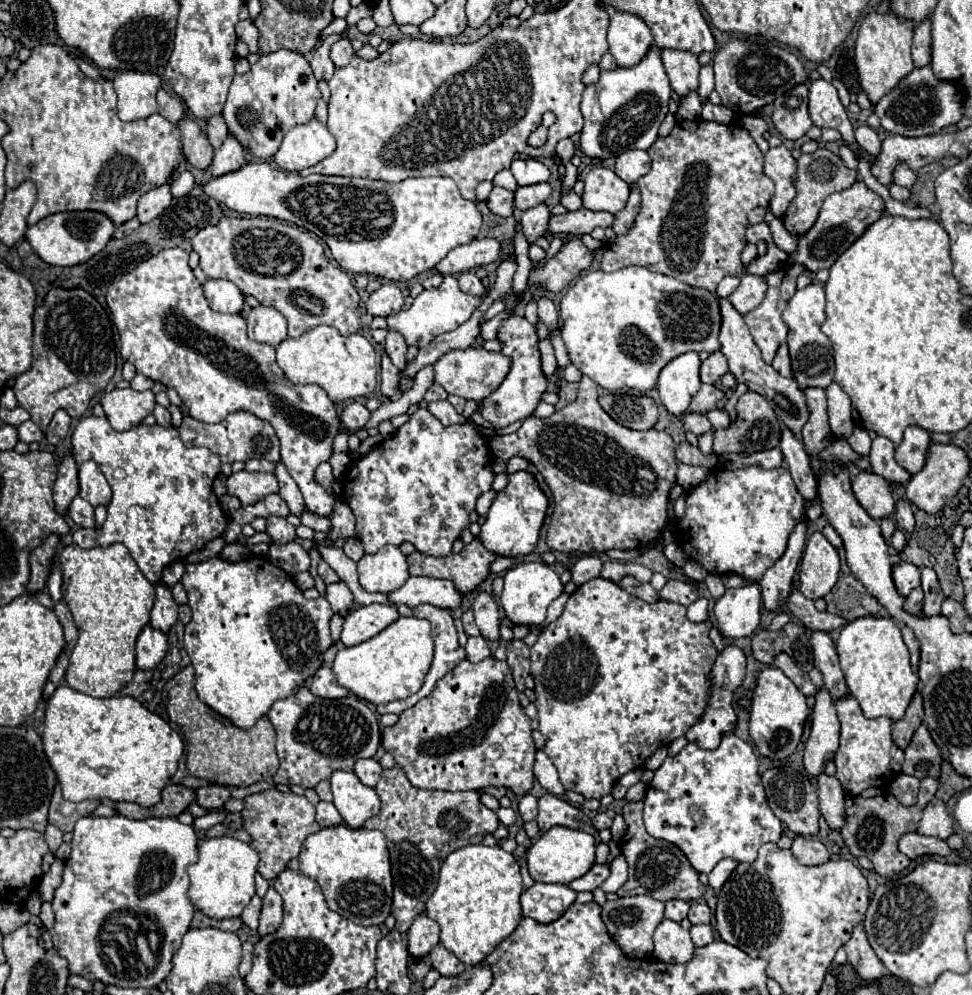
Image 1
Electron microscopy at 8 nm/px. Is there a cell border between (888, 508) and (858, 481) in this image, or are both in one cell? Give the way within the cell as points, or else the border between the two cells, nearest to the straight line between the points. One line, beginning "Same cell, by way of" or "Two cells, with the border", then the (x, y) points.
Same cell, by way of (873, 494)

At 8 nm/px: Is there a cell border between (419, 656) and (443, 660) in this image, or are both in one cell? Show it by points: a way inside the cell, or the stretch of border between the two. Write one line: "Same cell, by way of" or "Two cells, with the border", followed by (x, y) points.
Two cells, with the border (412, 695), (422, 688), (426, 674), (428, 674), (432, 665), (434, 653), (434, 641), (430, 622), (426, 619), (415, 617)

